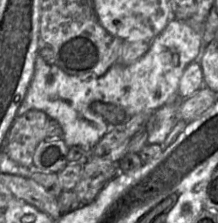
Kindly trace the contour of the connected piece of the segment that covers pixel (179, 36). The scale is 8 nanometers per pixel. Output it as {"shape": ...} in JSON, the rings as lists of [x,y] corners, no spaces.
{"shape":[[[171,19],[166,28],[156,36],[150,44],[147,53],[137,62],[131,65],[123,65],[116,62],[101,76],[75,76],[70,75],[58,66],[47,64],[41,55],[36,56],[34,74],[24,100],[19,106],[16,117],[29,110],[41,110],[49,119],[59,123],[63,130],[62,140],[68,147],[80,146],[86,152],[91,152],[101,138],[109,131],[110,125],[102,116],[91,109],[95,101],[115,104],[123,108],[128,117],[138,113],[153,113],[163,107],[175,96],[178,96],[178,88],[181,76],[185,68],[195,61],[199,54],[202,42],[202,34],[188,26],[184,21]]]}

